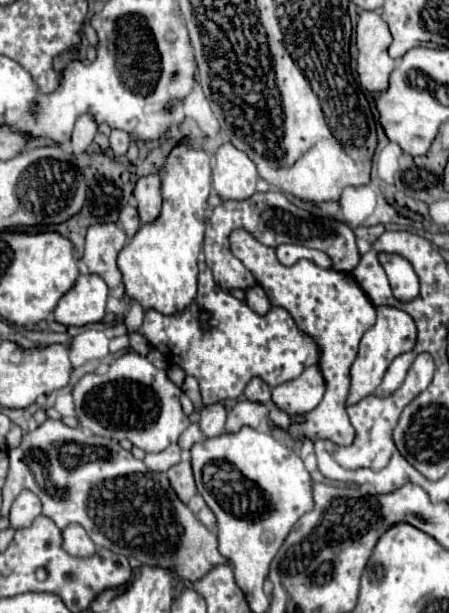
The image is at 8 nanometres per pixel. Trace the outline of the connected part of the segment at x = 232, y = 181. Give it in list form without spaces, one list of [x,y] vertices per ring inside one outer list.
[[[231,142],[223,144],[215,154],[213,188],[223,200],[245,200],[253,196],[257,168],[253,160],[237,150]]]

